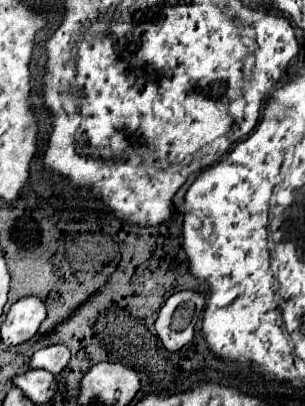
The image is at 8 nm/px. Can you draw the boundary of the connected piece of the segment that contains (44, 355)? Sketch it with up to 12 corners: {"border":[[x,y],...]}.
{"border":[[54,344],[34,352],[30,368],[58,374],[70,350]]}

